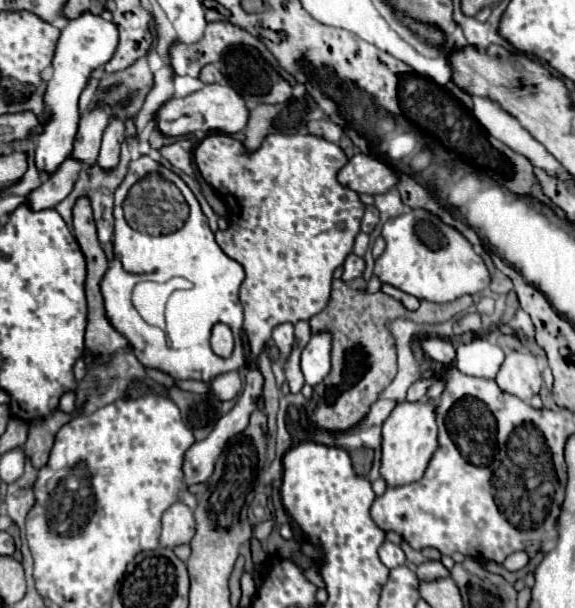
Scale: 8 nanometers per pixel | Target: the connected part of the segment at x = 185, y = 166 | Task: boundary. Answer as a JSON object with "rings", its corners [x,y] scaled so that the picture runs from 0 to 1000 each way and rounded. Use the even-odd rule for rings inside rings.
{"rings":[[[311,230],[297,240],[283,240],[280,243],[280,257],[290,260],[304,276],[318,280],[322,286],[336,289],[336,273],[332,273],[332,250],[336,250],[336,237],[329,230]]]}

